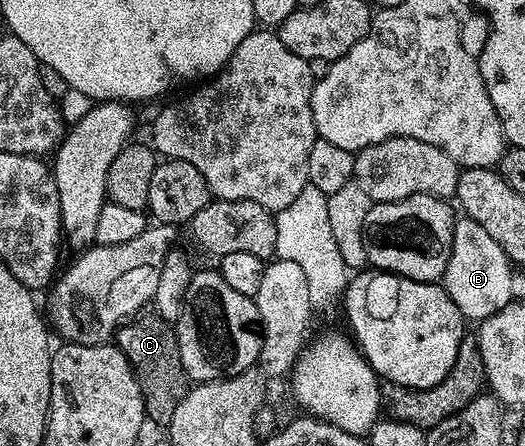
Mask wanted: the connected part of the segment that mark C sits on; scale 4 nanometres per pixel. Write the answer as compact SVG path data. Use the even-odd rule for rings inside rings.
M144 312L123 323L114 335L114 342L136 373L147 421L167 424L170 416L174 416L174 408L182 404L190 389L190 379L182 368L182 356L175 329L159 314Z

